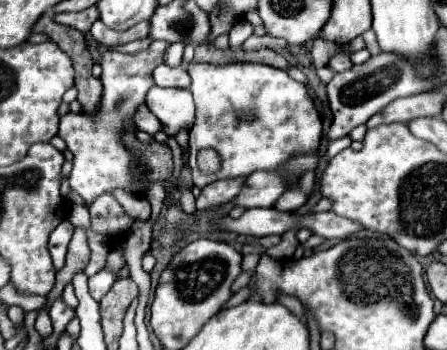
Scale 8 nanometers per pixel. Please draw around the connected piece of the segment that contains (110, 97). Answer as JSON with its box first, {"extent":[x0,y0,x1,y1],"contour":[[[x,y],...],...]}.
{"extent":[59,42,169,206],"contour":[[[151,42],[147,50],[141,50],[137,54],[121,54],[107,50],[101,58],[103,94],[97,110],[91,114],[67,112],[65,116],[61,116],[59,136],[73,152],[73,172],[69,184],[83,198],[85,206],[91,206],[95,198],[113,190],[139,194],[139,190],[143,188],[143,182],[137,176],[131,176],[133,166],[139,166],[139,156],[123,142],[123,136],[129,132],[125,122],[133,120],[137,108],[145,100],[147,90],[155,84],[151,74],[159,64],[163,64],[167,48],[169,42]]]}

